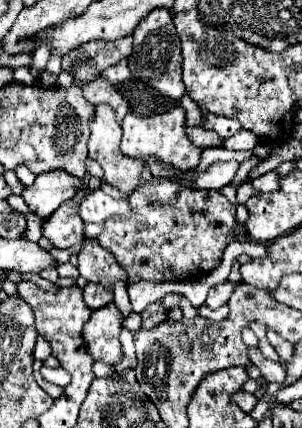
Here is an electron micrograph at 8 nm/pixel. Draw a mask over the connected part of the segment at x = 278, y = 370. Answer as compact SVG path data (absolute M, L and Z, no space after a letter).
M248 347L248 357L250 357L250 363L254 363L262 377L268 381L268 383L284 383L284 377L286 377L286 371L284 367L278 363L278 361L270 361L266 359L260 349L256 347Z

